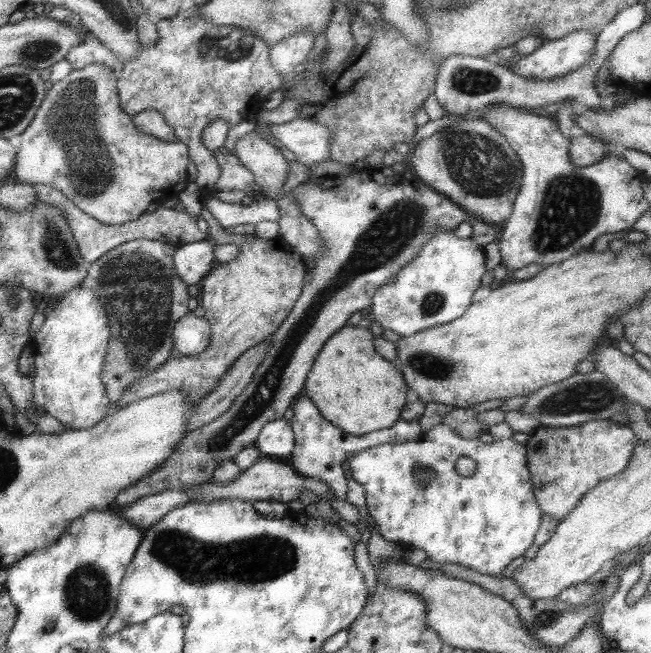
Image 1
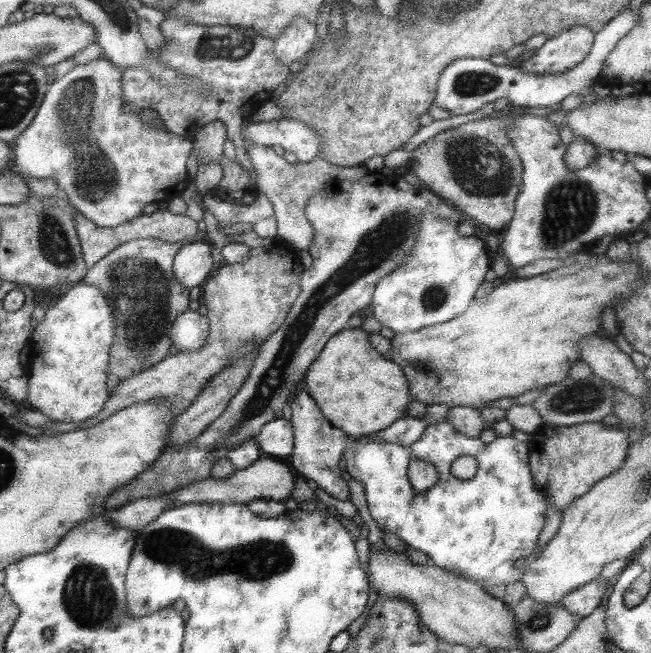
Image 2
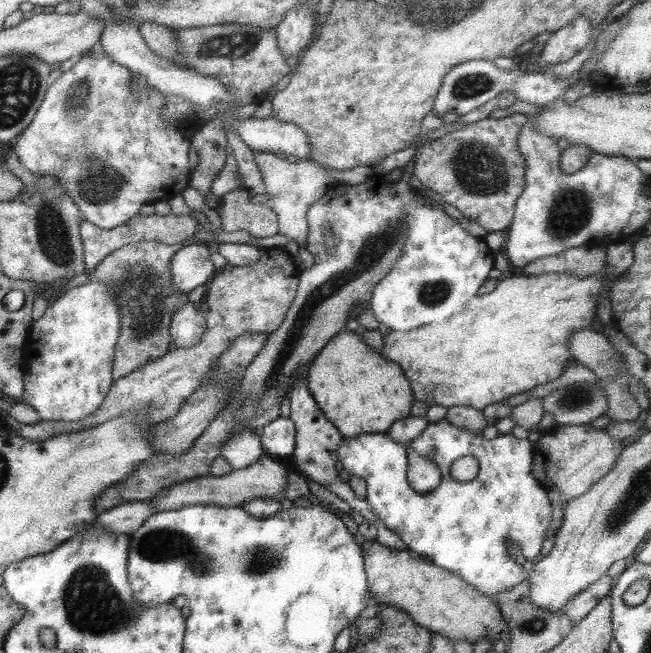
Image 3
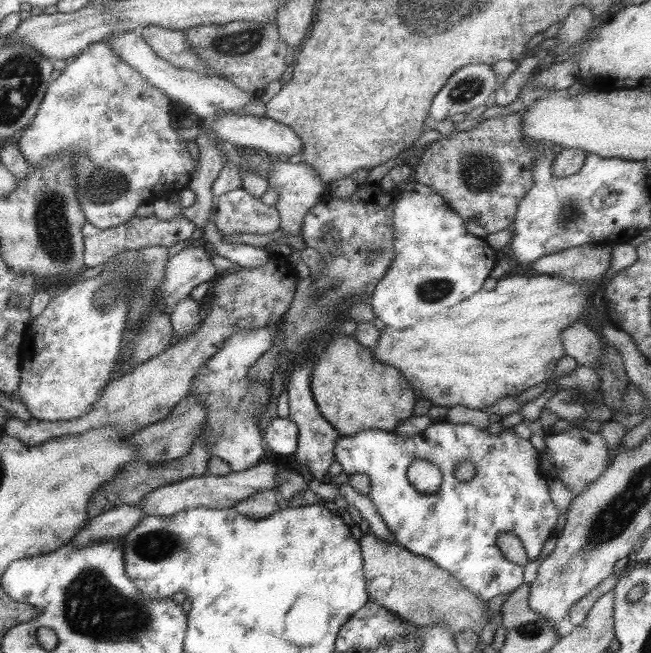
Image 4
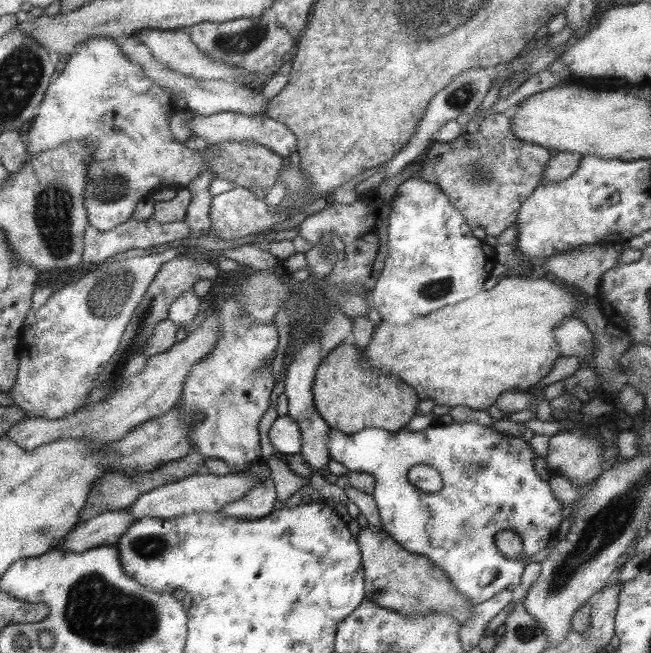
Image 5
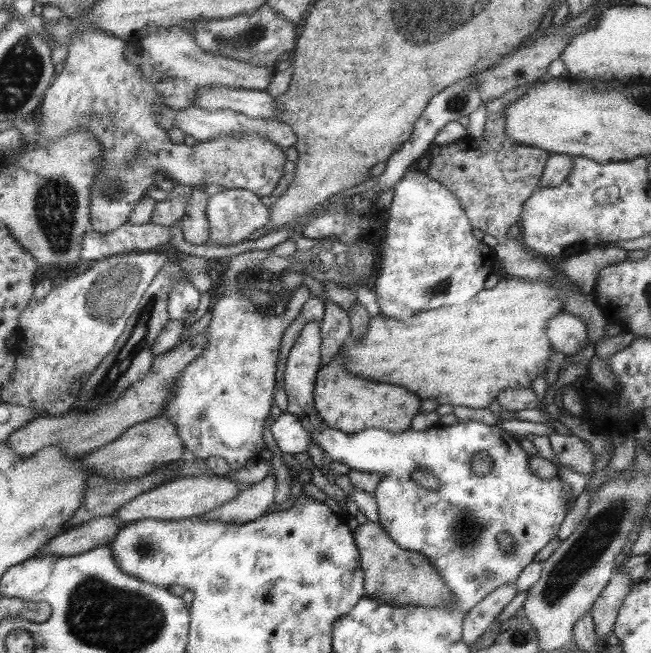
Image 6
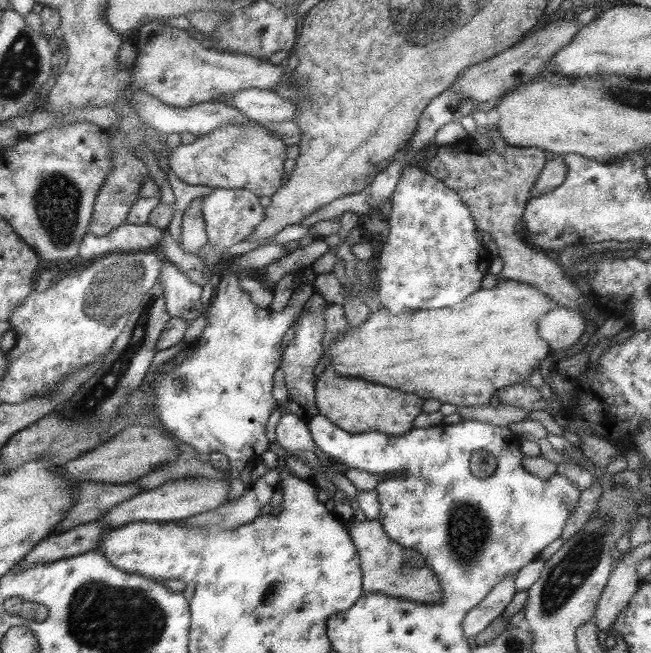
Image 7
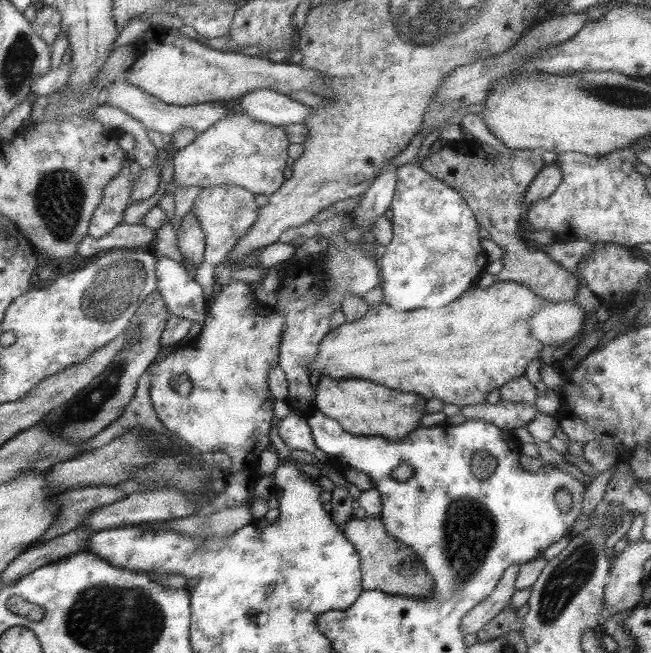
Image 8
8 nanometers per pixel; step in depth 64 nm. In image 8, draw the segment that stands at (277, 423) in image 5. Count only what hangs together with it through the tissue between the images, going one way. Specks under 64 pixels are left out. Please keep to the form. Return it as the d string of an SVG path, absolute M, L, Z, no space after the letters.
M291 412L277 424L278 434L282 442L292 450L306 450L313 453L319 462L328 462L330 457L322 450L316 448L310 425L306 418Z

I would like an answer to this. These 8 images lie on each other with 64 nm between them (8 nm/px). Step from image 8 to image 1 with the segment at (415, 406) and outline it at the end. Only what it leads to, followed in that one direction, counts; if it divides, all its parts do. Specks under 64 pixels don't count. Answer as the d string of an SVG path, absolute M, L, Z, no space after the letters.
M365 324L346 325L337 330L322 346L303 388L303 393L318 407L328 422L354 436L364 436L375 430L390 428L401 418L402 407L408 402L408 386L401 371L380 356L375 350L374 339L375 336Z

